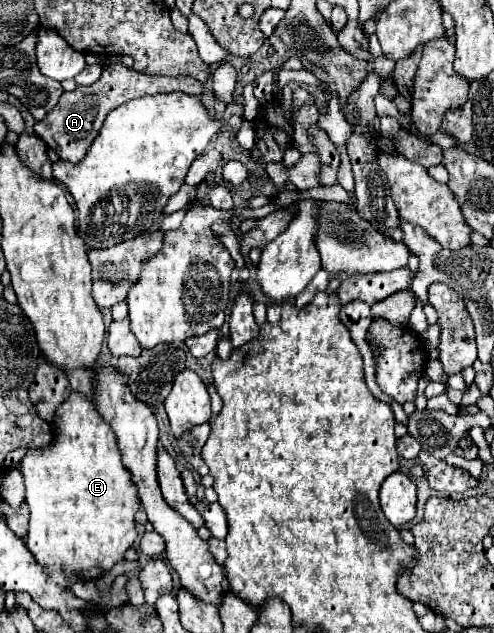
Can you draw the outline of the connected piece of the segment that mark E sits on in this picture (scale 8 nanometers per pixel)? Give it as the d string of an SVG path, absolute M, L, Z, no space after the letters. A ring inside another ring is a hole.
M77 390L57 408L53 418L53 440L47 448L27 446L27 454L21 460L21 474L27 486L27 506L31 512L27 548L35 554L39 562L47 568L51 582L61 586L71 586L73 580L81 580L77 574L83 574L85 580L105 574L111 570L115 562L123 560L123 552L131 548L137 538L135 530L135 512L139 510L137 486L133 484L131 472L121 464L121 452L117 448L117 436L113 436L113 428L101 420L93 400Z

